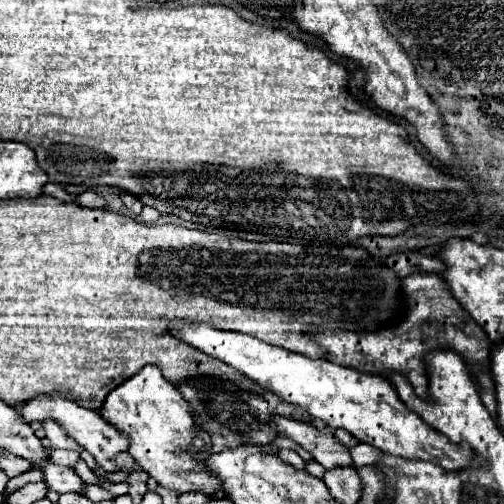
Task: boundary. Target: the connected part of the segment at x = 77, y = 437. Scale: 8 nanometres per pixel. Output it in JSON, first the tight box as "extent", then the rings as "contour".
{"extent":[21,394,129,472],"contour":[[[43,394],[33,396],[31,400],[25,402],[25,406],[21,410],[21,416],[23,416],[25,422],[45,420],[45,418],[51,418],[51,420],[59,422],[59,426],[65,430],[65,434],[71,436],[79,446],[83,446],[83,450],[87,450],[95,458],[95,462],[103,470],[107,470],[107,472],[115,472],[117,470],[115,464],[113,464],[113,460],[115,460],[115,456],[119,452],[125,452],[127,450],[127,444],[129,444],[127,436],[121,434],[117,428],[113,428],[109,422],[105,422],[97,412],[87,410],[87,408],[79,406],[77,402],[65,400],[61,396],[43,396]]]}

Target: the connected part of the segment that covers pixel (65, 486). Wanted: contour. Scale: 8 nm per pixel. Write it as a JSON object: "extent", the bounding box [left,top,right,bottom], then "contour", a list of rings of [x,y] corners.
{"extent":[41,464,83,494],"contour":[[[45,464],[41,468],[43,476],[45,476],[45,484],[49,490],[55,490],[57,494],[65,494],[65,492],[81,492],[83,490],[83,482],[81,478],[67,466],[55,466],[55,464]]]}

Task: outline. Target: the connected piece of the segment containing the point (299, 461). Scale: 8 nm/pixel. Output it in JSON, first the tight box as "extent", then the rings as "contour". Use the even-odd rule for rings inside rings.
{"extent":[277,450,305,470],"contour":[[[279,450],[277,456],[279,456],[283,462],[287,462],[287,464],[291,464],[291,466],[299,468],[299,470],[305,466],[303,458],[301,458],[297,452],[293,452],[293,450]]]}

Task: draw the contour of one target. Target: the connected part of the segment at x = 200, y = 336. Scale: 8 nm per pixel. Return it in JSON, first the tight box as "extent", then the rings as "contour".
{"extent":[169,320,475,470],"contour":[[[173,320],[173,328],[169,330],[175,338],[191,344],[193,348],[229,364],[231,368],[235,368],[237,372],[241,372],[243,376],[247,376],[253,382],[259,382],[261,388],[271,390],[273,394],[277,394],[283,402],[289,402],[293,406],[303,408],[309,416],[323,420],[329,428],[343,428],[347,432],[351,432],[359,442],[371,444],[375,448],[379,448],[381,452],[387,454],[395,454],[395,456],[403,456],[409,460],[429,460],[445,470],[459,470],[459,468],[469,468],[475,466],[475,456],[471,452],[471,448],[463,442],[463,444],[451,444],[445,436],[441,436],[439,432],[435,432],[431,426],[427,426],[415,412],[411,412],[397,396],[397,392],[391,388],[391,384],[387,382],[387,378],[379,378],[379,376],[371,376],[367,372],[359,372],[355,368],[347,368],[347,366],[339,366],[333,364],[331,360],[325,358],[309,358],[279,346],[271,346],[265,344],[253,336],[247,334],[239,334],[239,332],[223,332],[217,328],[211,328],[209,324],[193,324],[193,322],[183,322],[183,320]]]}

